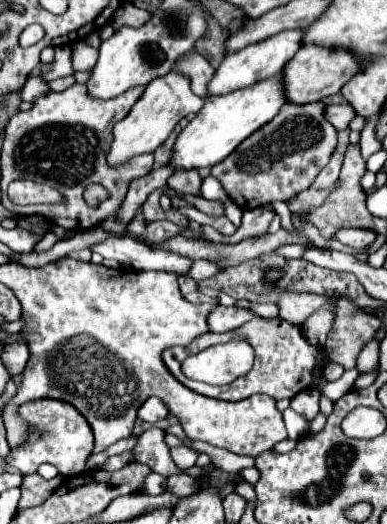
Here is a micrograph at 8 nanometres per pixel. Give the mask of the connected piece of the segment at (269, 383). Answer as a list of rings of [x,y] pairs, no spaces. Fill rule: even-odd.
[[[251,320],[249,324],[245,324],[245,332],[243,330],[235,330],[235,332],[227,332],[227,334],[205,334],[199,336],[199,340],[193,340],[187,346],[175,346],[175,348],[167,348],[163,352],[163,362],[167,366],[167,370],[187,388],[191,388],[197,394],[209,396],[209,398],[217,398],[217,400],[227,400],[227,402],[237,402],[243,398],[249,398],[253,394],[267,394],[275,400],[281,398],[293,398],[295,394],[299,394],[301,390],[309,388],[311,378],[315,374],[315,348],[311,344],[307,344],[307,340],[301,336],[301,330],[285,320]],[[231,340],[245,340],[251,344],[251,348],[255,350],[255,364],[249,370],[247,376],[235,380],[229,386],[207,386],[195,380],[189,380],[183,376],[183,372],[179,370],[181,360],[185,360],[191,354],[197,354],[213,344],[219,342],[231,342]]]

